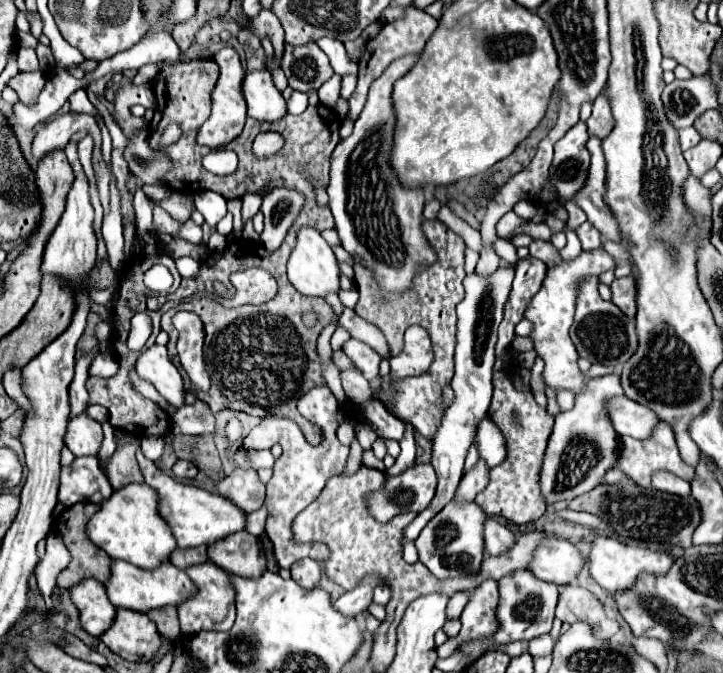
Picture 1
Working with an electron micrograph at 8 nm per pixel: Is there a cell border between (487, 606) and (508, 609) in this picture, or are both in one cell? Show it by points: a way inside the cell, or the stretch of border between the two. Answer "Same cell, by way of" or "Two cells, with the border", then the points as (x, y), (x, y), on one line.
Two cells, with the border (461, 647), (472, 640), (492, 638), (497, 633), (499, 629), (497, 608), (498, 599), (500, 598), (498, 581)

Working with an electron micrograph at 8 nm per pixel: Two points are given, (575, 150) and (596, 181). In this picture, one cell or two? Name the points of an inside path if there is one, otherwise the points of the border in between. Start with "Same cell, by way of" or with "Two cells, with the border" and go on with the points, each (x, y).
Two cells, with the border (573, 199), (583, 189), (583, 186), (585, 186), (588, 178), (588, 171), (591, 165), (591, 153), (587, 148), (587, 142), (589, 141), (590, 135)

